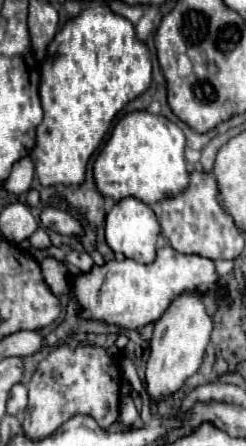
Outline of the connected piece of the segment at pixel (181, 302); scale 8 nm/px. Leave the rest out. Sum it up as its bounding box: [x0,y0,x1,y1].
[146,293,212,399]

